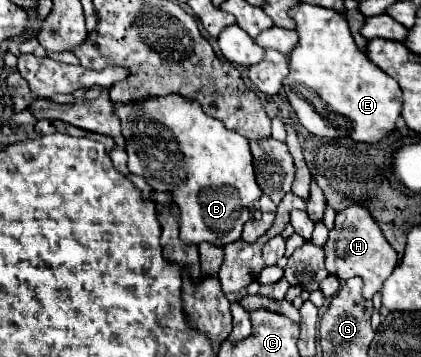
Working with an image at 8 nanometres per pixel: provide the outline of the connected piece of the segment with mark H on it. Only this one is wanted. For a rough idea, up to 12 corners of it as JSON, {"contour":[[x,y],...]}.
{"contour":[[362,205],[336,216],[326,269],[372,299],[398,263]]}

